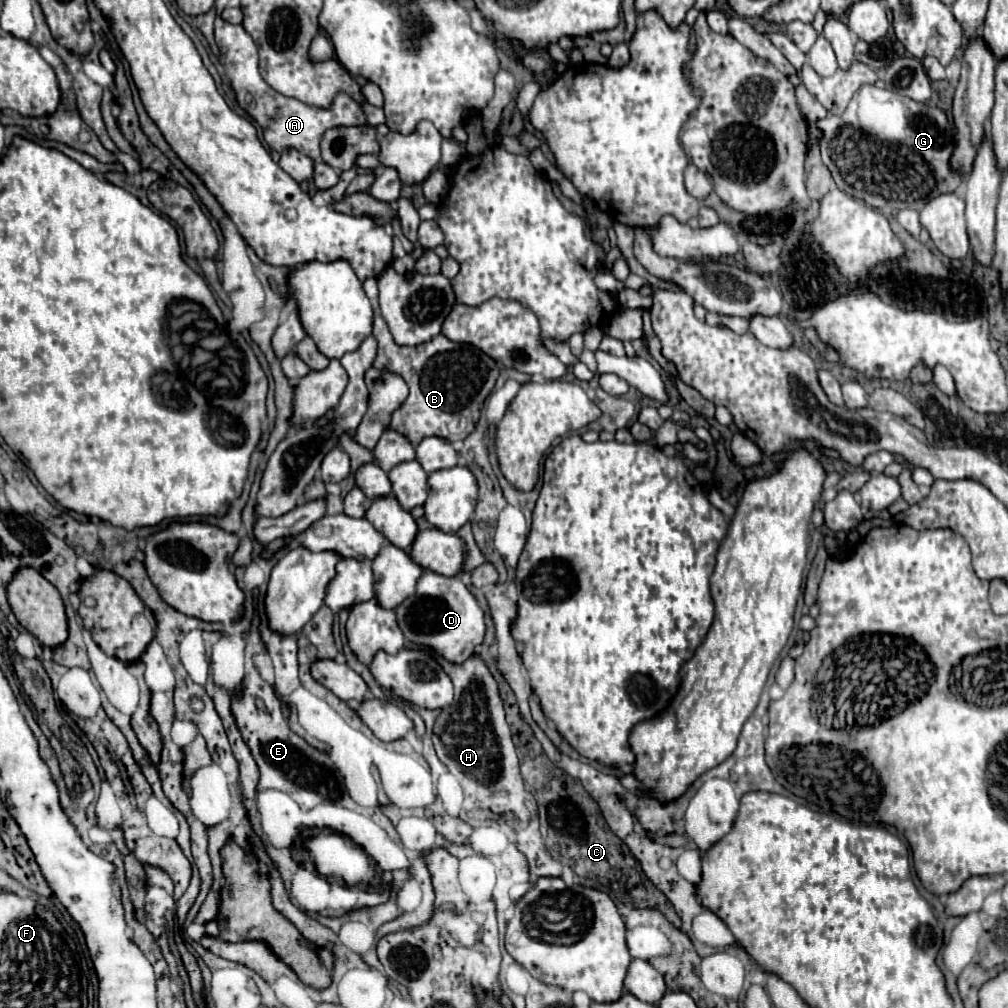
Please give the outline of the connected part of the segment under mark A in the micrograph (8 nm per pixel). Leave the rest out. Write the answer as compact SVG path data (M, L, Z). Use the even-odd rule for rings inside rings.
M221 17L215 19L215 41L219 45L219 61L231 81L231 87L237 95L239 105L251 115L253 121L263 131L265 143L275 151L285 149L297 149L303 155L309 155L311 159L319 157L319 143L327 129L335 127L353 127L353 125L365 125L365 115L355 99L351 99L345 93L339 93L329 109L313 107L307 103L301 103L299 99L285 97L277 91L273 91L261 77L259 65L257 65L257 47L249 33L241 25L225 23Z

